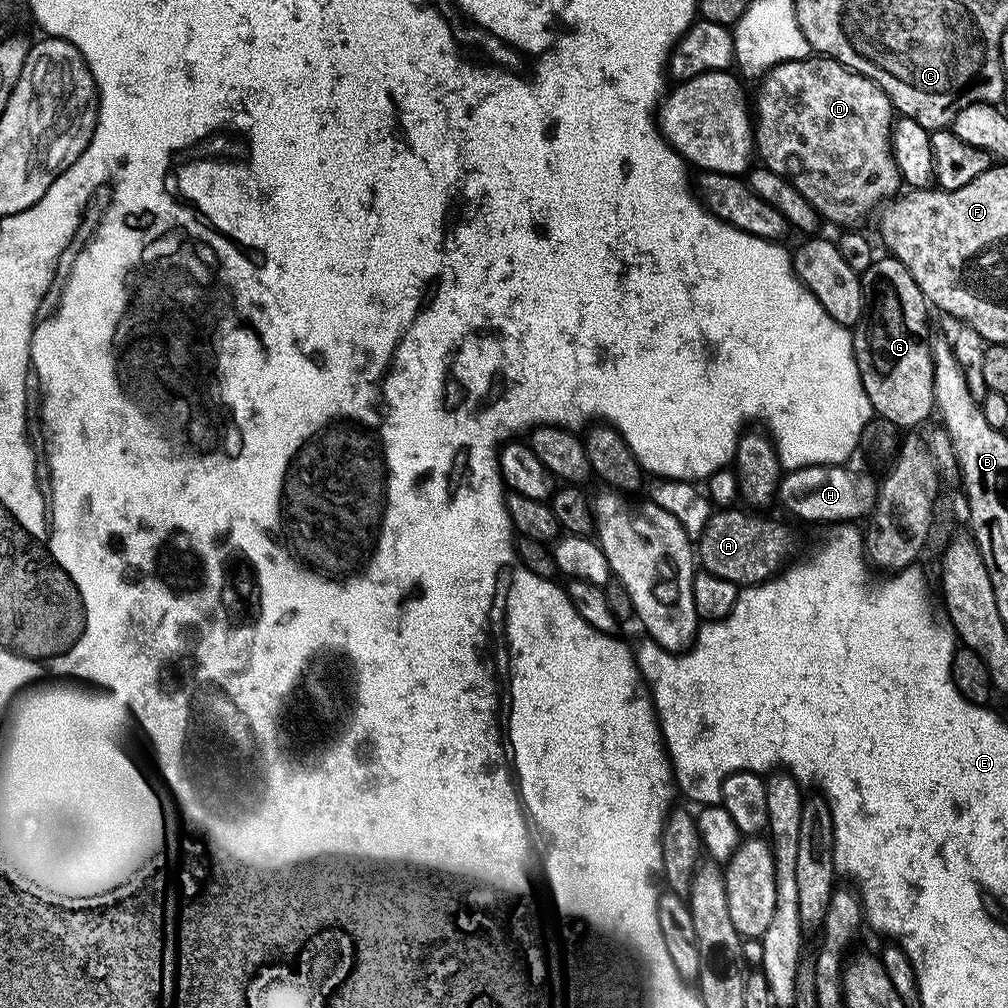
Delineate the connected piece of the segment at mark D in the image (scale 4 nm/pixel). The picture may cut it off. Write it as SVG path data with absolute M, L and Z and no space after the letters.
M813 54L804 60L787 60L773 68L759 81L756 96L754 92L754 152L759 163L765 168L774 170L774 174L785 176L791 184L814 206L825 221L833 220L840 226L856 226L868 211L879 209L885 202L893 199L901 191L902 177L896 160L892 156L892 125L894 109L887 94L873 80L857 72L851 72L844 64L831 60L828 56Z

